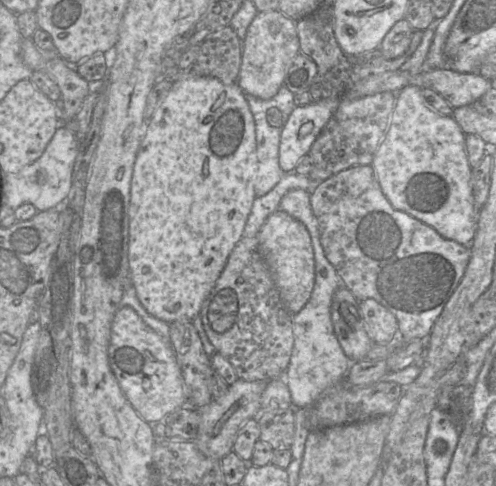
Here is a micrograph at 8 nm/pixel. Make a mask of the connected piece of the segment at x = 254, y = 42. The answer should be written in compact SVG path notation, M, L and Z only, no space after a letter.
M279 10L258 12L249 25L242 44L242 61L237 84L245 95L262 100L273 98L282 85L289 65L300 52L296 21Z

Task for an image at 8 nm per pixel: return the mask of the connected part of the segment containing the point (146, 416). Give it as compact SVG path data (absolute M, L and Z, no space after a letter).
M129 306L119 307L114 315L108 359L123 394L147 423L156 424L188 401L187 388L171 342L145 324Z

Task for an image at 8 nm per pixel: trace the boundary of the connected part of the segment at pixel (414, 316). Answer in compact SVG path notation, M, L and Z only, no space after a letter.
M356 165L340 171L322 181L308 192L310 192L312 212L318 221L320 241L324 255L336 270L343 286L345 286L358 301L372 298L391 311L398 321L399 331L405 340L410 341L412 339L427 339L434 323L465 273L470 259L469 246L463 246L455 241L444 239L432 227L424 224L405 212L393 208L383 194L371 165Z

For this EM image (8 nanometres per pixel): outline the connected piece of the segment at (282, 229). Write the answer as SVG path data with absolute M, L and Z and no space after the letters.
M280 209L265 221L257 235L260 253L270 270L286 310L294 315L309 301L315 282L315 261L307 228Z

